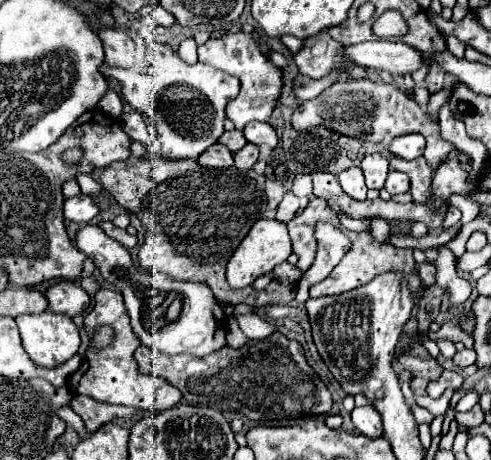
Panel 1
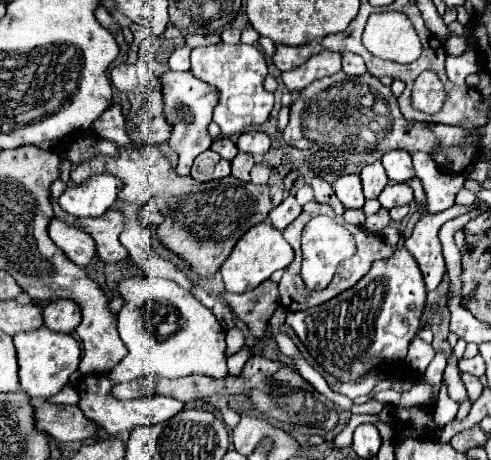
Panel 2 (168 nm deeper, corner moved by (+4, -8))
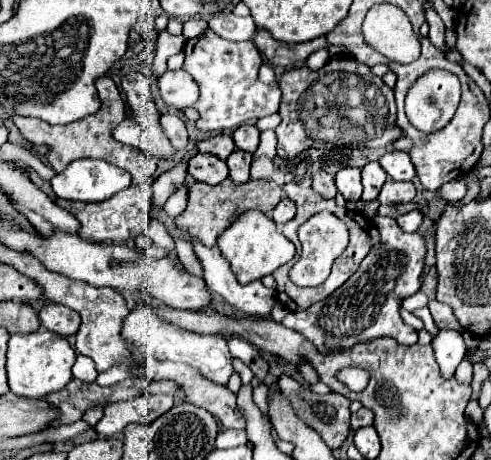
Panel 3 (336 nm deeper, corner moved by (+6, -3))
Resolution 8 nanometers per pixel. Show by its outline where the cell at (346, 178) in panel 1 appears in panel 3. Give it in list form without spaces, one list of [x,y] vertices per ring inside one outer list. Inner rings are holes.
[[[343,167],[335,175],[335,183],[339,193],[347,201],[359,201],[361,199],[361,171],[357,167]]]

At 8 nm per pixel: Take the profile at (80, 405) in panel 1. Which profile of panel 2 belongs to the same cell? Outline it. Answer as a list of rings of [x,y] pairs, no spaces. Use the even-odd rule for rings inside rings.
[[[39,402],[35,406],[35,418],[43,432],[59,442],[87,440],[99,430],[93,420],[89,420],[79,406],[57,406],[49,402]]]

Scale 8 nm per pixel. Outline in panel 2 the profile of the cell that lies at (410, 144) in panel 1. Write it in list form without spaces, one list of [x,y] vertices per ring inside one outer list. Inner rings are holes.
[[[403,150],[387,152],[381,158],[381,162],[385,166],[385,172],[387,172],[389,180],[393,180],[393,182],[405,182],[405,180],[409,180],[409,178],[415,176],[409,152],[403,152]]]

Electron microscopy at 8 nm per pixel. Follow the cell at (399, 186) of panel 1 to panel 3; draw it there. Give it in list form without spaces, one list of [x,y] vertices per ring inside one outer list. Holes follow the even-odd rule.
[[[387,179],[377,201],[381,205],[395,205],[395,203],[411,203],[413,197],[415,197],[415,185],[411,181],[401,183],[401,181]]]

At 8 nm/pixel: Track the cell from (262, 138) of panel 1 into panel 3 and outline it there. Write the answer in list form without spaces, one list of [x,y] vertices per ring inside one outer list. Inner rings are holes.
[[[241,125],[233,131],[233,141],[235,141],[235,147],[241,149],[241,151],[247,151],[247,153],[253,153],[259,145],[259,131],[255,125]]]

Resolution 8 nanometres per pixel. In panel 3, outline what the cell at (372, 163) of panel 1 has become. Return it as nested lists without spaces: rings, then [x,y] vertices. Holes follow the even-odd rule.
[[[377,161],[367,163],[361,173],[363,173],[363,197],[361,197],[361,199],[363,199],[363,201],[373,201],[373,199],[377,199],[383,183],[385,183],[385,179],[387,179],[387,173],[383,171],[383,167],[381,167]]]

